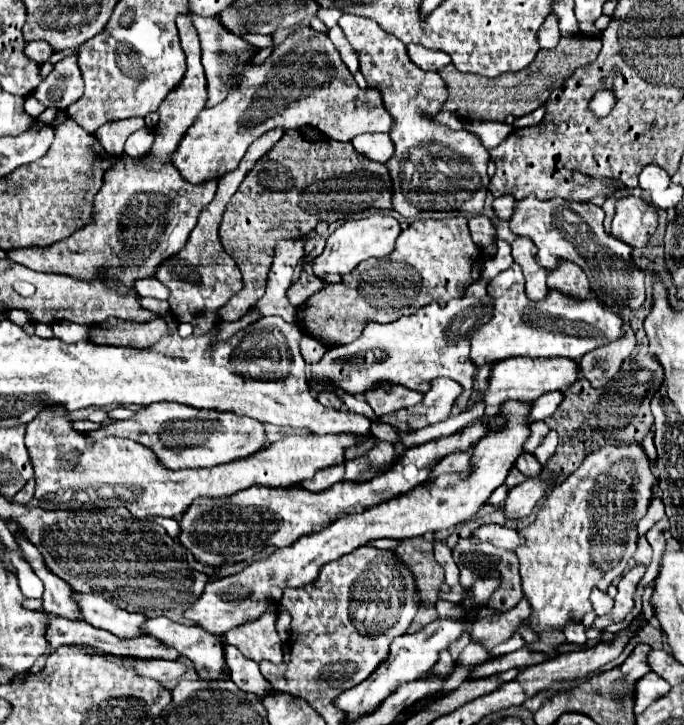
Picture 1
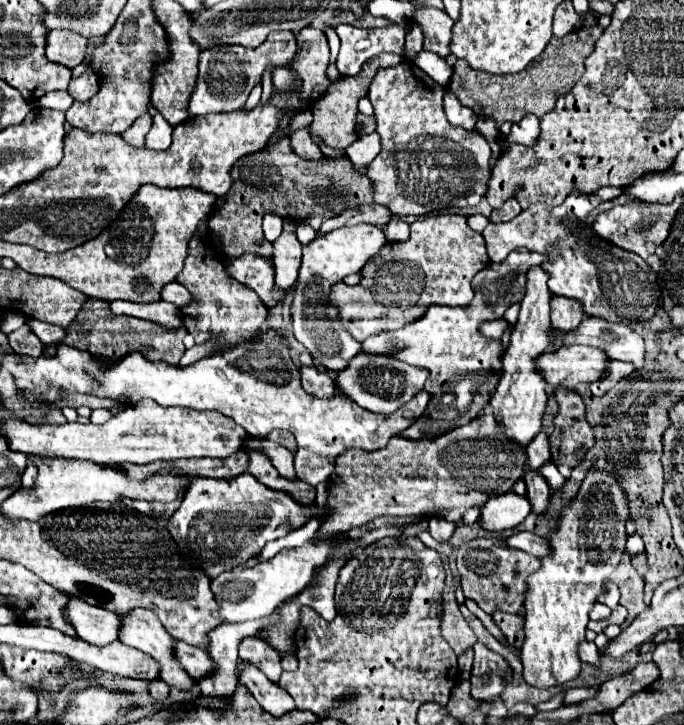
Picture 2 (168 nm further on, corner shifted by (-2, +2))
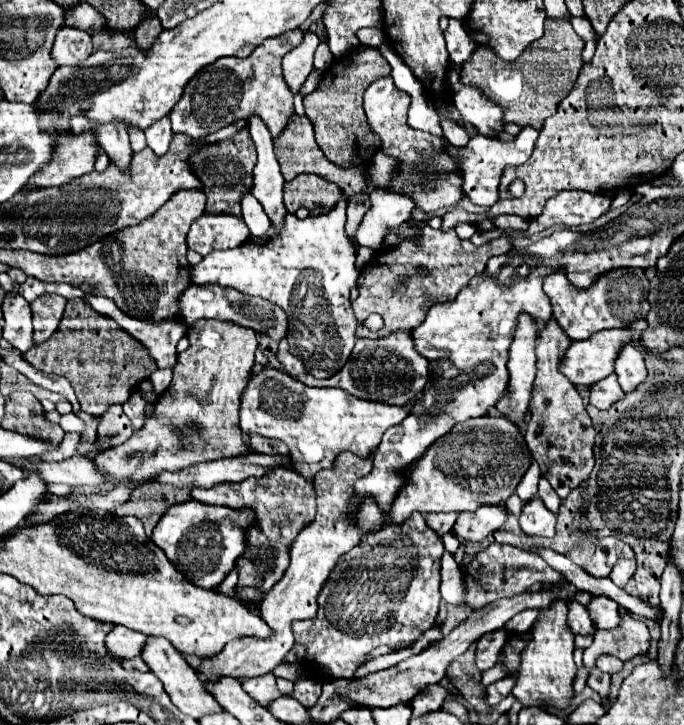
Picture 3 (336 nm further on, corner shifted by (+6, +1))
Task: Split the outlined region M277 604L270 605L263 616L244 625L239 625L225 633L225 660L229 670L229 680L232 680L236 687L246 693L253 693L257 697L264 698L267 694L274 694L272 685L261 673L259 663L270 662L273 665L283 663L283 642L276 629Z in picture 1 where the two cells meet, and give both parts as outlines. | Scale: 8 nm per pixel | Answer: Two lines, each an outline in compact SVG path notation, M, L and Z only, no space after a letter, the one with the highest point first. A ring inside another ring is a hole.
M277 604L270 605L263 616L244 625L239 625L225 633L227 644L234 645L248 659L270 662L273 665L283 663L283 642L276 629Z
M225 644L225 660L229 670L229 680L232 680L238 689L253 693L260 698L274 694L275 690L263 677L259 663L245 657L236 646Z

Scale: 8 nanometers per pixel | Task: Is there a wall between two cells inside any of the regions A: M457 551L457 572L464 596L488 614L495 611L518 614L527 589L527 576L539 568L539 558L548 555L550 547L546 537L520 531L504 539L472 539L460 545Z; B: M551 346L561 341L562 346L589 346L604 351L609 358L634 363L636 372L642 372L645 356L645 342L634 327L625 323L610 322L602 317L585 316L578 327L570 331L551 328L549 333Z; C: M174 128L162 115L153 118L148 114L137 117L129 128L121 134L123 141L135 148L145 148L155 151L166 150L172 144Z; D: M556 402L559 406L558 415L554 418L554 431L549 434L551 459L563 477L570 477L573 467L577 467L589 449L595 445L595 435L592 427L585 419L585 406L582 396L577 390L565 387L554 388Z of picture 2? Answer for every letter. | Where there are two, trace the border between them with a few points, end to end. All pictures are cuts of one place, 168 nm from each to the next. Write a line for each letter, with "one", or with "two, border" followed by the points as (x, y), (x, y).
A: two, border (502, 539), (510, 547), (539, 557)
B: one
C: two, border (153, 118), (144, 138), (144, 147)
D: one

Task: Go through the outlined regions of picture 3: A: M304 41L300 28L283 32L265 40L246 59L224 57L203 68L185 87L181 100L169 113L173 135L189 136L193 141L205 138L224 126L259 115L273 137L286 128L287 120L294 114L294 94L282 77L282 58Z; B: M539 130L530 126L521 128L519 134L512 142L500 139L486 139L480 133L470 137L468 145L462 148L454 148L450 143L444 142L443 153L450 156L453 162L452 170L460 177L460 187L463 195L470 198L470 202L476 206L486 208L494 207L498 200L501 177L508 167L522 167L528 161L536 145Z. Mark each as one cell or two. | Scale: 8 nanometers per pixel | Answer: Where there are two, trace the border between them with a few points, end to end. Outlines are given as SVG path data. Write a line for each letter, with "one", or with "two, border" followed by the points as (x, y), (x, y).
A: one
B: one

